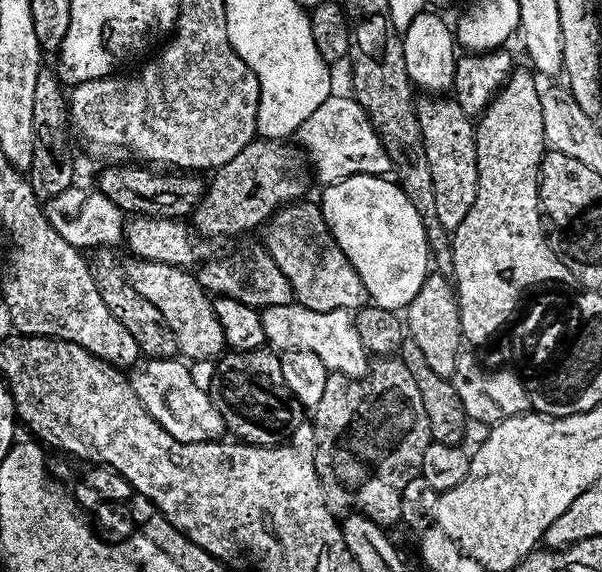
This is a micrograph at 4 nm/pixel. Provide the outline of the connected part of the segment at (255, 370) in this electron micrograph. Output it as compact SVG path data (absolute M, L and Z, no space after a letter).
M262 346L250 352L229 350L216 361L217 381L212 391L215 400L220 405L221 417L225 420L225 427L230 433L234 432L238 441L258 446L276 446L286 443L295 430L303 423L303 409L301 403L291 394L287 382L283 382L283 366L281 357L272 347Z

